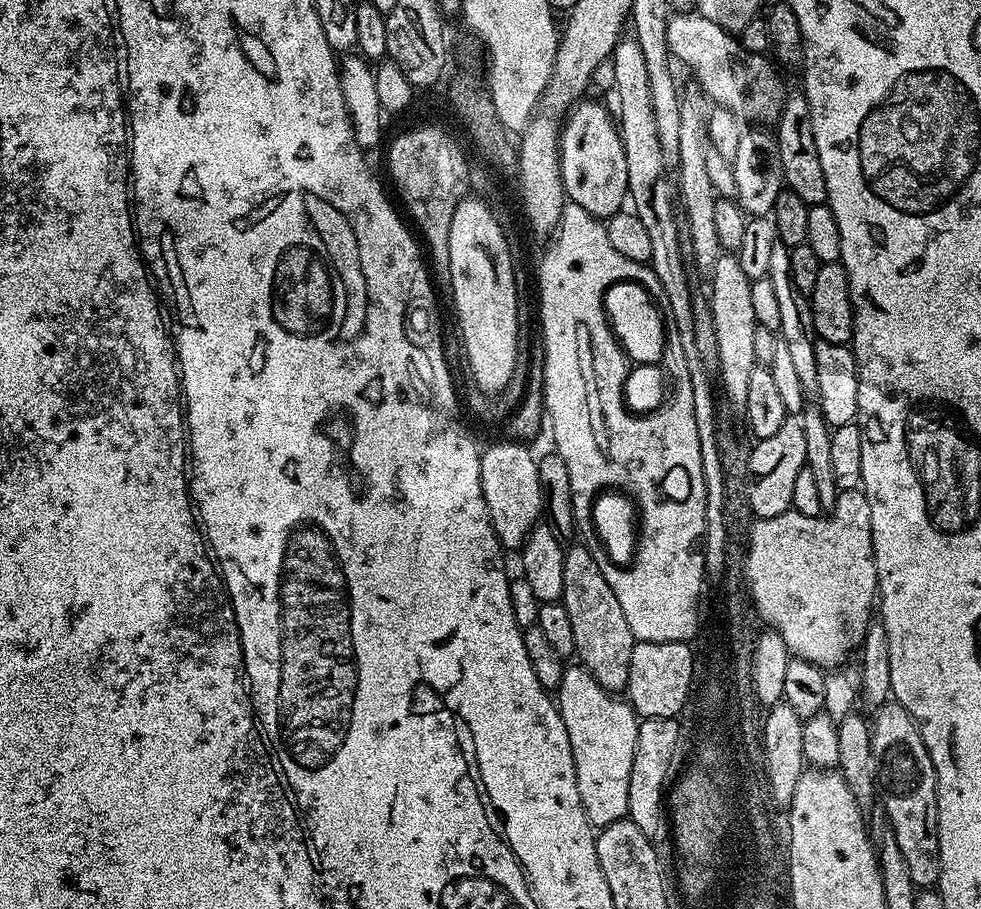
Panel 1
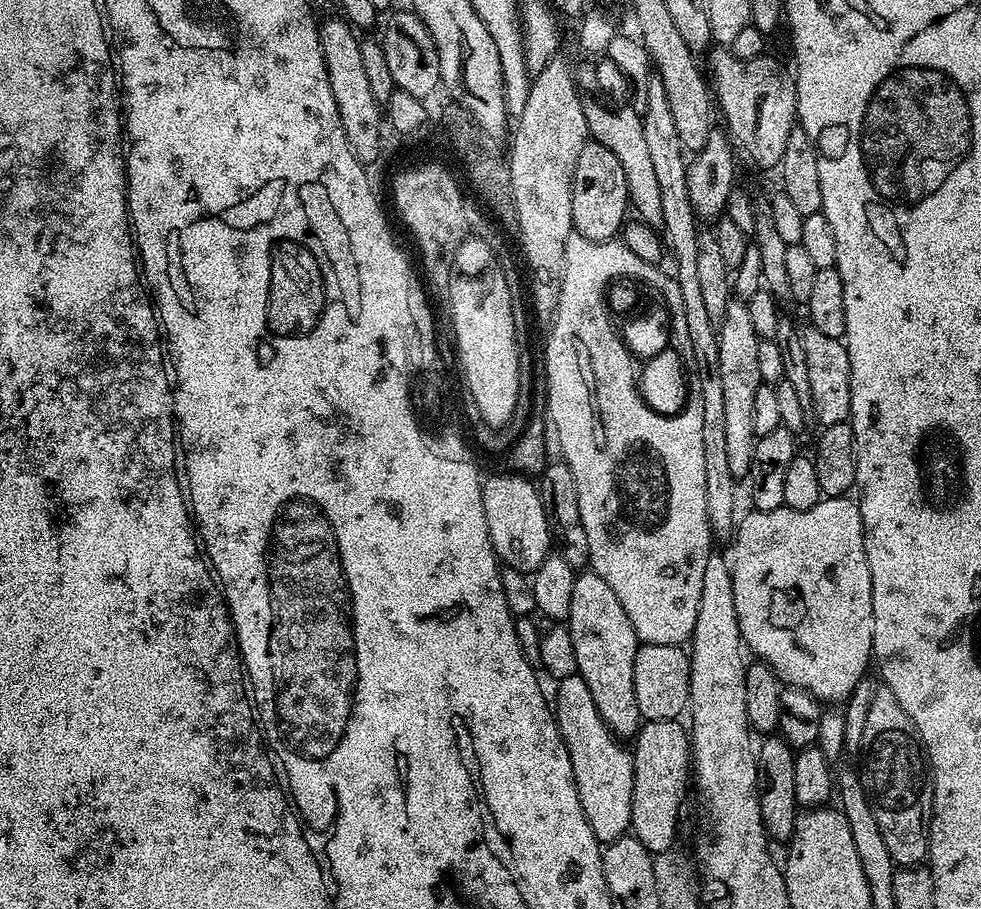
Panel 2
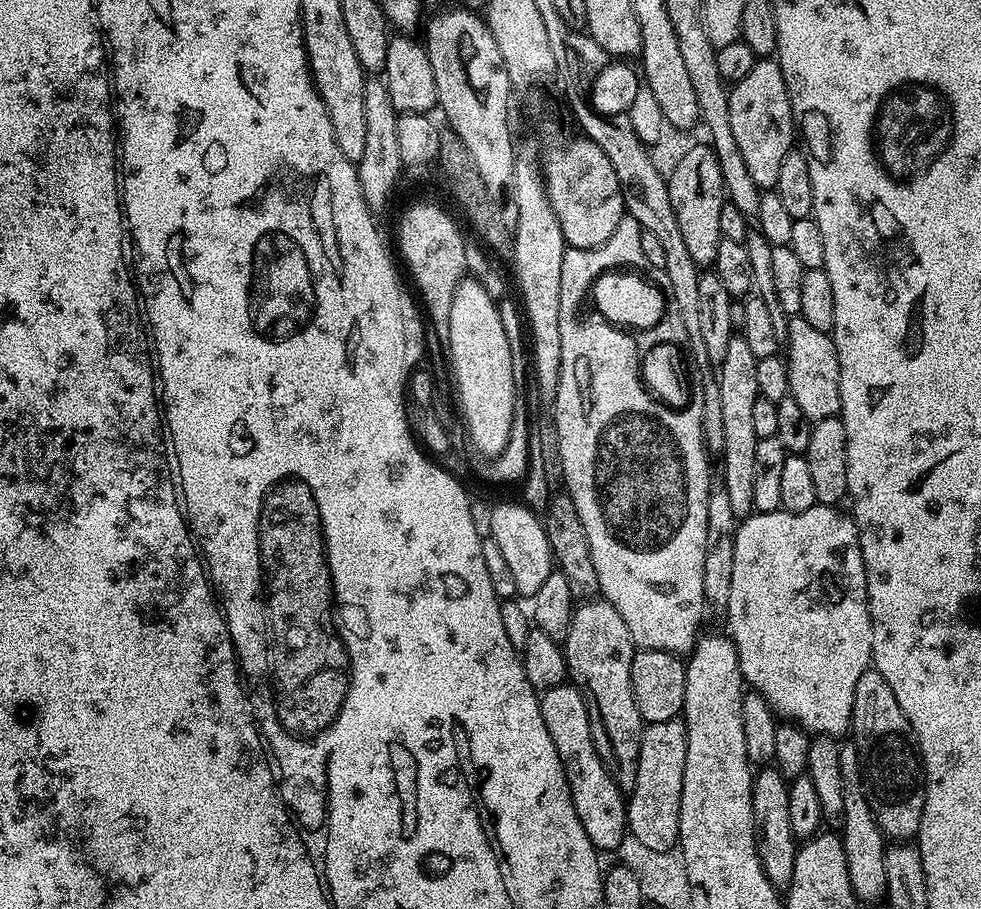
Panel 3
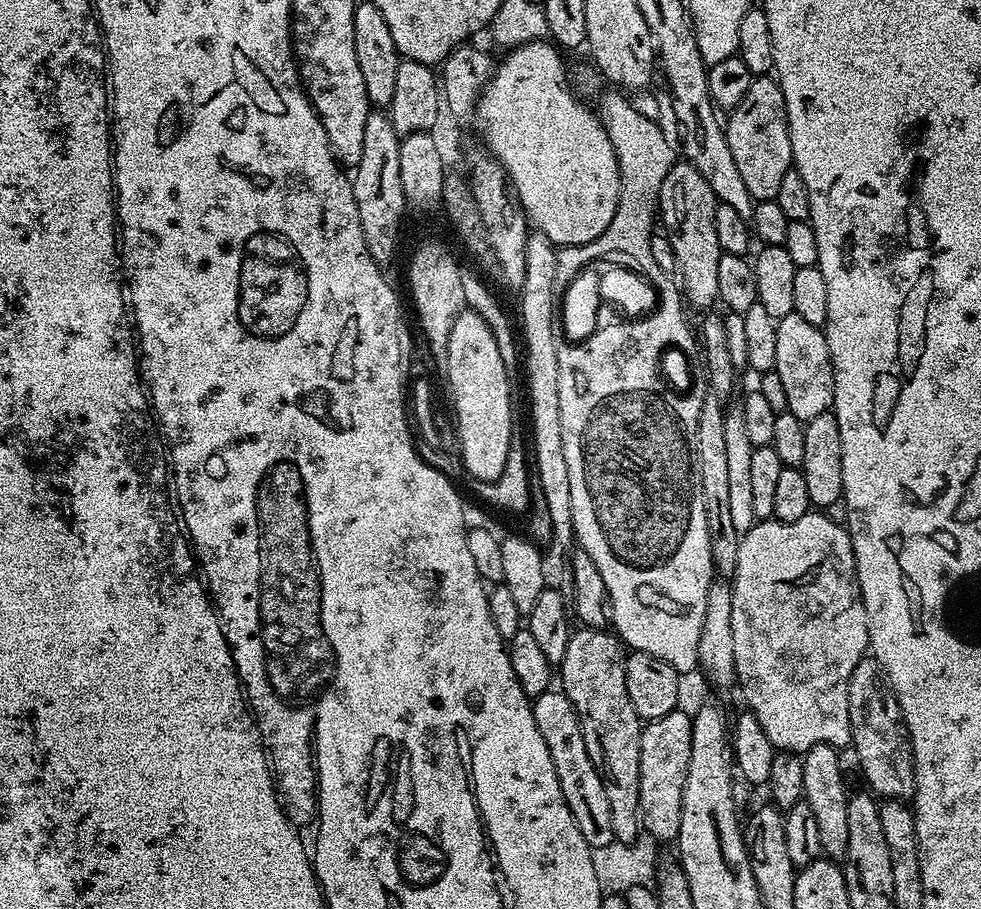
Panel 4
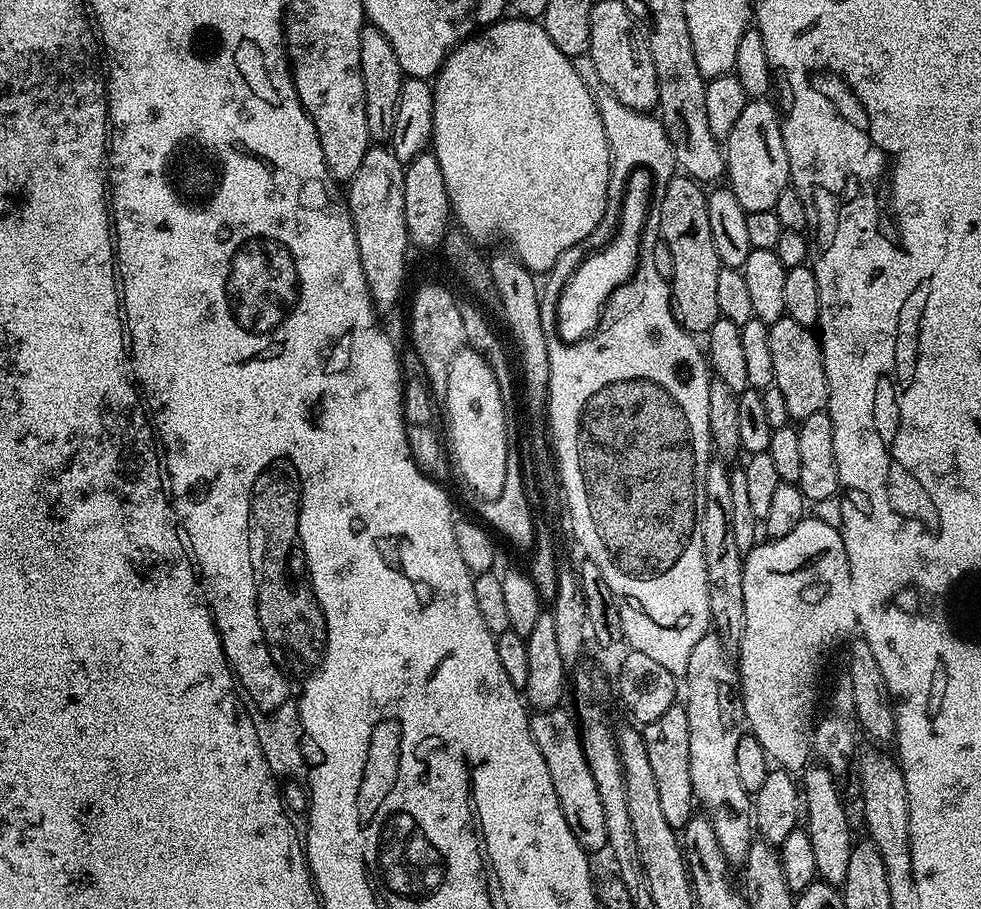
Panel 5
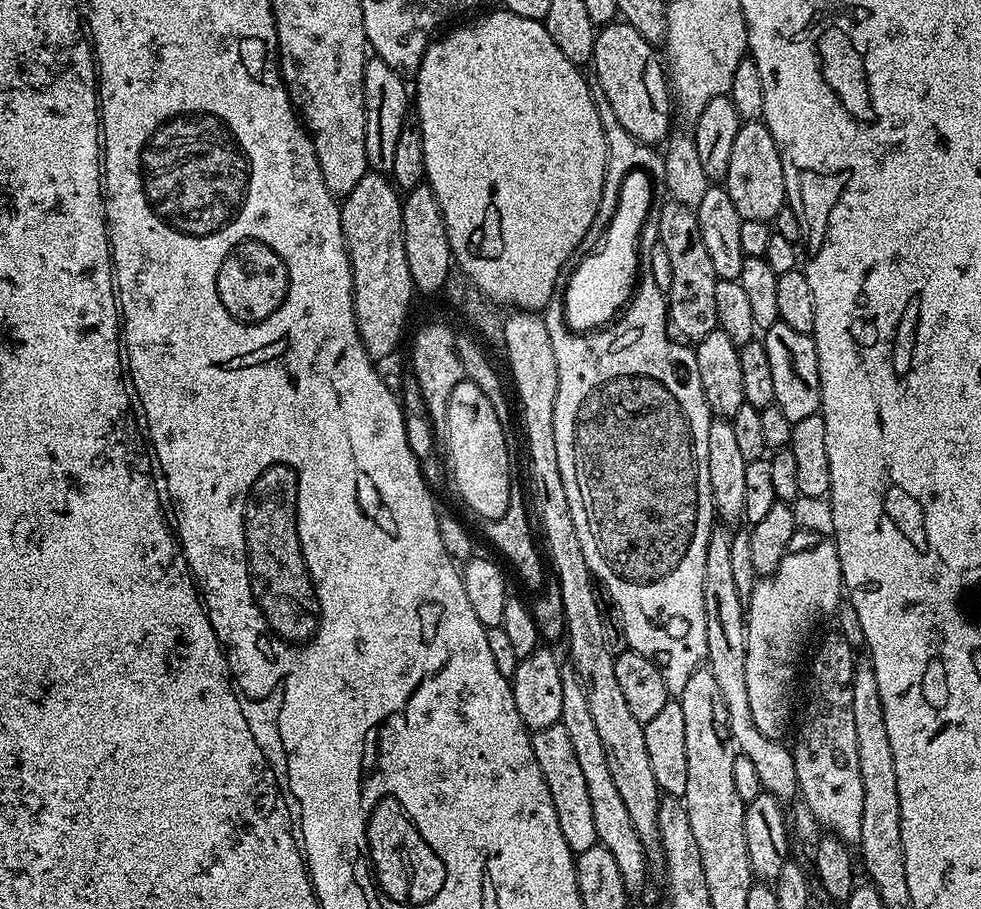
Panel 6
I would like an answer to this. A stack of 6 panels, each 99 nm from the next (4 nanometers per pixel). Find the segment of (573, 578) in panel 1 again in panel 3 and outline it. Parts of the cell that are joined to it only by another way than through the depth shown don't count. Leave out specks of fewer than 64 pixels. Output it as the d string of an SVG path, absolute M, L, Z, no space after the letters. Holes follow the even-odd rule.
M593 598L575 605L562 647L571 683L583 694L588 707L594 750L598 750L598 758L602 758L620 791L627 794L632 791L638 774L640 734L646 727L638 714L630 682L634 655L630 630L609 600Z

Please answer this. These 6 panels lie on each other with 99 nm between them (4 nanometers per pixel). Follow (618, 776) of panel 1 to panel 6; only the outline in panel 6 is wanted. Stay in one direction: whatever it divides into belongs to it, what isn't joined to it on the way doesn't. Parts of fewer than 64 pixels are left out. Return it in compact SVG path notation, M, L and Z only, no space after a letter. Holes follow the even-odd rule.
M559 723L538 728L531 733L531 737L534 758L538 758L538 770L542 770L546 790L550 790L550 798L554 798L554 811L558 813L558 826L562 826L562 838L566 838L566 846L570 846L574 854L590 850L598 843L594 813L590 806L590 794L586 790L586 778L574 754L570 734L566 734L566 726Z

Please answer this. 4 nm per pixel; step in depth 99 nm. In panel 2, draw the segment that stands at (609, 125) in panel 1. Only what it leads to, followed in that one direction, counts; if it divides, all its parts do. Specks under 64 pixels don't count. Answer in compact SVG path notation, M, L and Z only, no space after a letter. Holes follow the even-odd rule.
M589 142L578 154L578 166L572 179L572 227L591 240L611 240L626 223L624 211L630 203L627 180L622 166L606 146Z

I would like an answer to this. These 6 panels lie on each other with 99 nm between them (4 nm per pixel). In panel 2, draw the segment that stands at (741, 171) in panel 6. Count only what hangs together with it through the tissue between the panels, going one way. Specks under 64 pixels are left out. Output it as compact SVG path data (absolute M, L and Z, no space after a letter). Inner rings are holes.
M716 46L707 56L706 72L710 77L710 88L719 111L720 108L724 111L731 139L748 151L748 156L754 163L775 169L782 158L782 150L786 150L790 130L798 124L793 73L789 69L787 72L771 54L743 60L727 47Z

